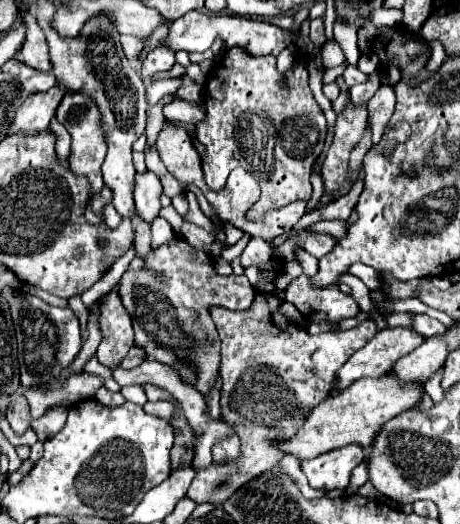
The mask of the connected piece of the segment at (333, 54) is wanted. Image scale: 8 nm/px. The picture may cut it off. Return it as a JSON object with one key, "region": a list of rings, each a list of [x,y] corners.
{"region":[[[328,40],[328,42],[322,46],[320,54],[322,54],[322,64],[324,64],[324,68],[334,68],[334,66],[340,66],[340,64],[346,62],[344,52],[342,52],[342,48],[338,46],[336,40]]]}

